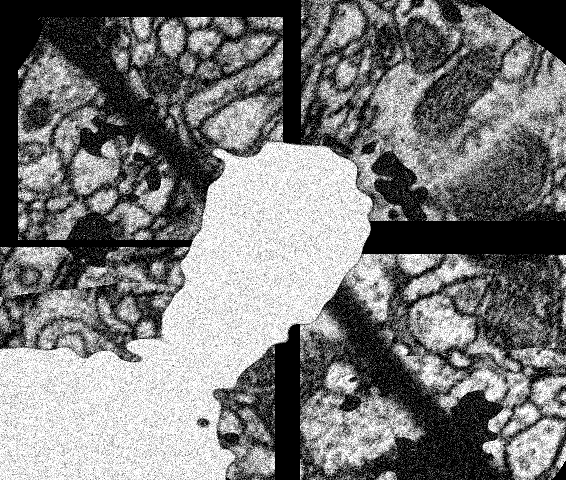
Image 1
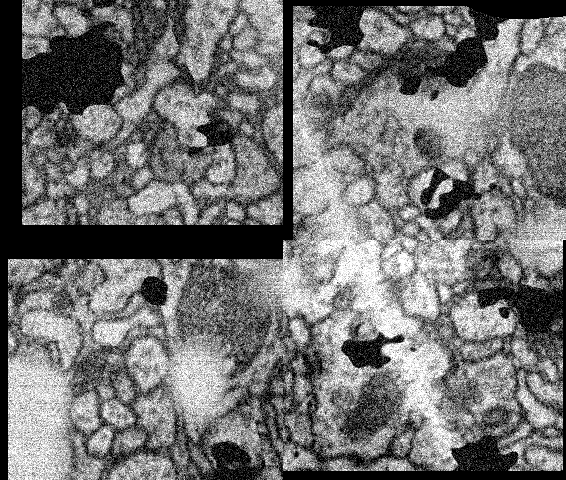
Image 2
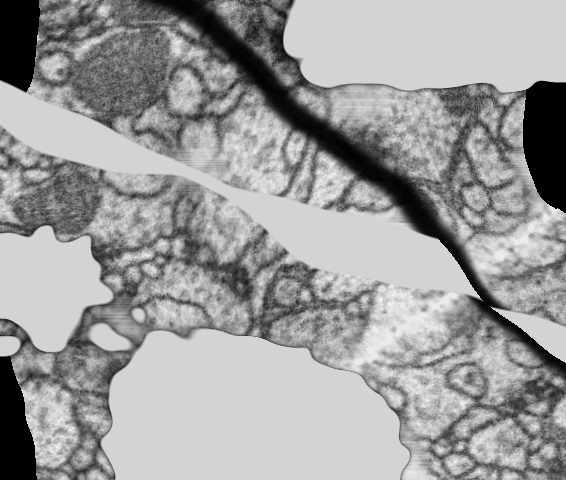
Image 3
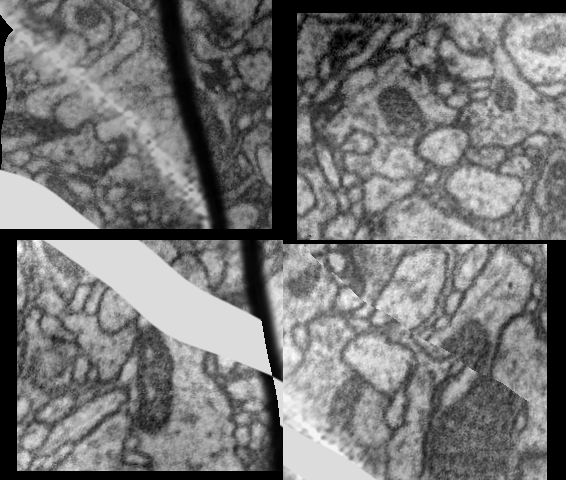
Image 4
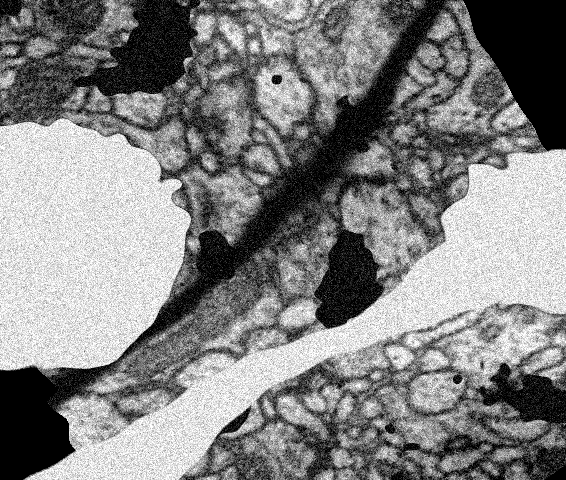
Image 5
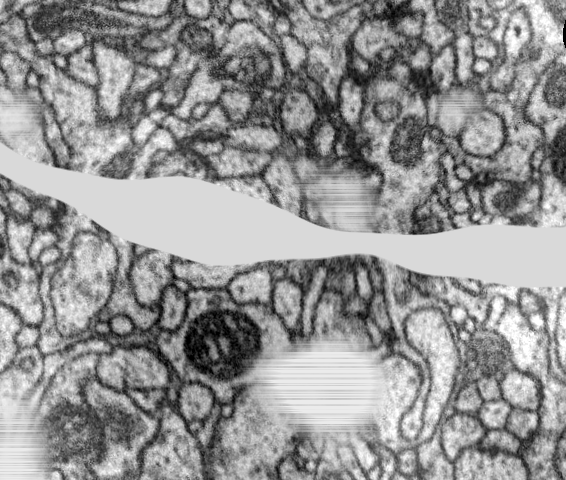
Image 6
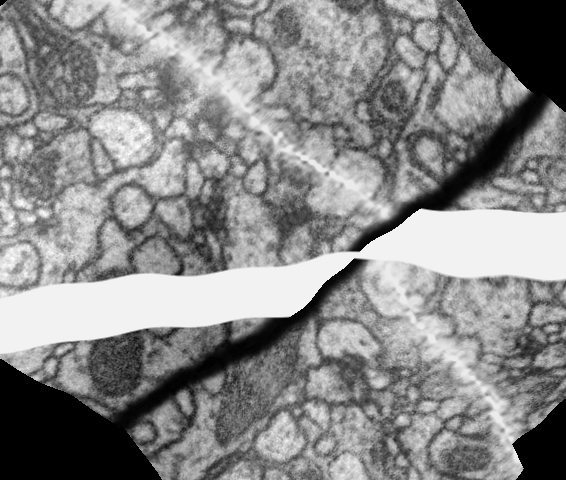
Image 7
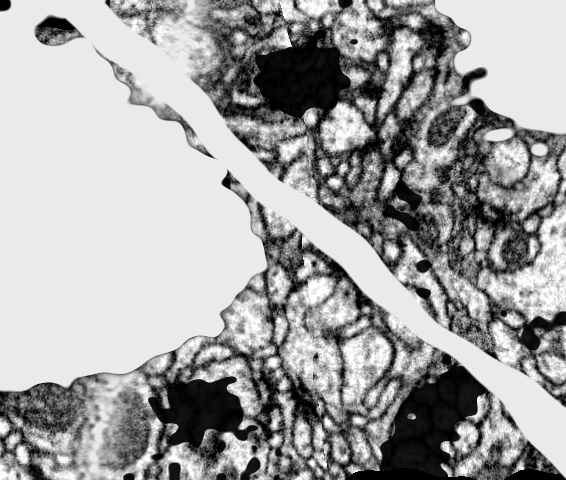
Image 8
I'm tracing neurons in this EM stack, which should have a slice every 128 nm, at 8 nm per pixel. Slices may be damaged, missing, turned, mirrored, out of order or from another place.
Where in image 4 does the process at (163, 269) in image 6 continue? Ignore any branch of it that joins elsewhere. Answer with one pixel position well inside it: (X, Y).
(386, 365)

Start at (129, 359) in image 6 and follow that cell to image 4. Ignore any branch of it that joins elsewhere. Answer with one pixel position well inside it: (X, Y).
(486, 193)

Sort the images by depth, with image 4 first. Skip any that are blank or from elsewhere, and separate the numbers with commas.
4, 2, 7, 5, 3, 1, 8, 6

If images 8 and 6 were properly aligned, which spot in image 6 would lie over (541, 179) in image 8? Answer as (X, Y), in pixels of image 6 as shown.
(518, 135)

